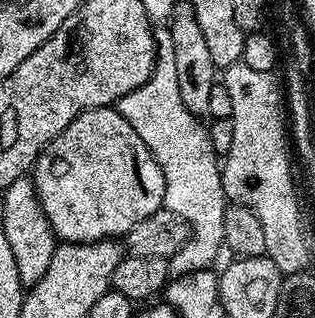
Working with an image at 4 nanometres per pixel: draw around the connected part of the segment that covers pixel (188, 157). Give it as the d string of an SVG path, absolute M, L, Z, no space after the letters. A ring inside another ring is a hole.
M163 28L159 34L159 54L157 50L150 78L124 93L117 103L117 109L125 120L129 120L129 124L133 124L133 132L145 140L145 148L153 152L165 176L163 209L173 212L173 216L181 216L181 220L187 222L189 241L168 261L168 275L183 278L186 274L212 269L216 265L214 262L219 246L221 250L224 245L223 221L229 203L223 191L221 162L211 143L208 127L202 126L199 123L202 121L181 100L177 68L173 64L170 29Z

